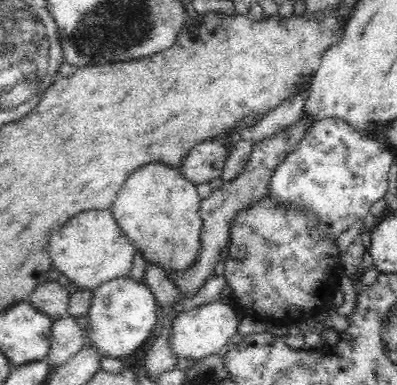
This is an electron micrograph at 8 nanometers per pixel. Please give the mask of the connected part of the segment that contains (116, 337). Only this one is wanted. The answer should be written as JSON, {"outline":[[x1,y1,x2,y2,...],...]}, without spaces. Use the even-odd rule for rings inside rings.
{"outline":[[128,276,106,281,93,290,92,306,86,317,88,328,85,338,90,345,94,345,102,358,112,357,120,361,122,358,130,358,145,346,152,336,152,330,156,328,156,304,156,298,144,281]]}

